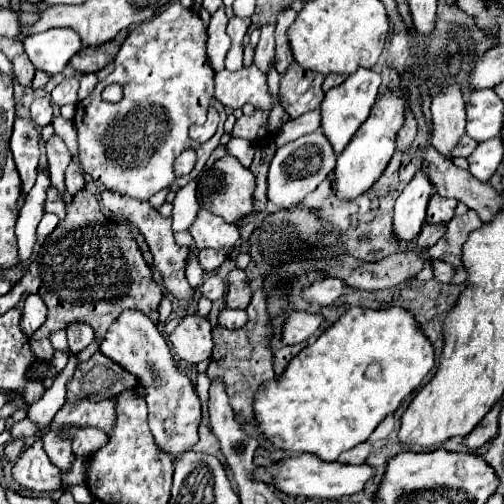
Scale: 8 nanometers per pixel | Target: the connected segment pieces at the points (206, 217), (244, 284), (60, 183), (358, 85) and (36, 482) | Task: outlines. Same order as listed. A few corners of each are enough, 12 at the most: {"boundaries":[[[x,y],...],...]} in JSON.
{"boundaries":[[[203,207],[189,227],[197,249],[233,249],[241,231]],[[241,269],[227,275],[225,305],[245,309],[251,301],[249,277]],[[59,135],[47,141],[51,183],[65,193],[63,173],[71,153]],[[359,69],[325,93],[321,129],[337,155],[369,117],[381,77]],[[37,439],[21,453],[13,479],[31,491],[63,489]]]}

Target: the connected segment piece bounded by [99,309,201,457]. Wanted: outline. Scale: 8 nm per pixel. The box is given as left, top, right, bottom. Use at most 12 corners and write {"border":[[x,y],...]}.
{"border":[[127,309],[99,351],[139,377],[173,457],[199,441],[201,401],[157,325]]}

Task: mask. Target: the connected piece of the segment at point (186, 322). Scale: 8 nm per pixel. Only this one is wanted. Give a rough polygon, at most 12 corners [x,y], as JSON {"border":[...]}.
{"border":[[185,315],[169,333],[183,361],[211,357],[211,325]]}

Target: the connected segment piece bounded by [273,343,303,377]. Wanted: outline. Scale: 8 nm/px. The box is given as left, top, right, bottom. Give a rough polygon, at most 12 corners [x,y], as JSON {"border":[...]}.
{"border":[[283,345],[275,349],[273,369],[277,377],[301,349]]}

